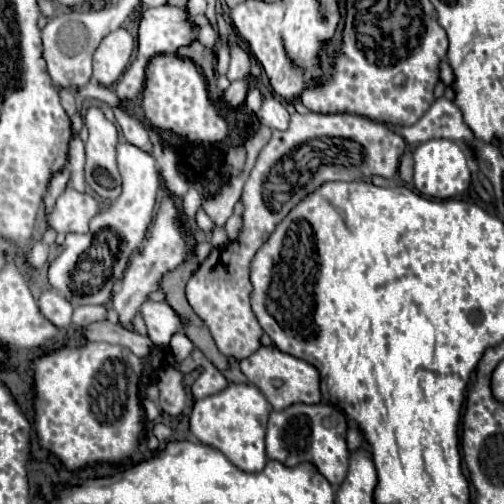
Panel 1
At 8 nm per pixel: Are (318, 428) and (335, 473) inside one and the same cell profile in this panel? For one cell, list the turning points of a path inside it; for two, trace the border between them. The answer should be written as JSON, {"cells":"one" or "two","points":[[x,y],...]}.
{"cells":"one","points":[[329,436],[344,463]]}

